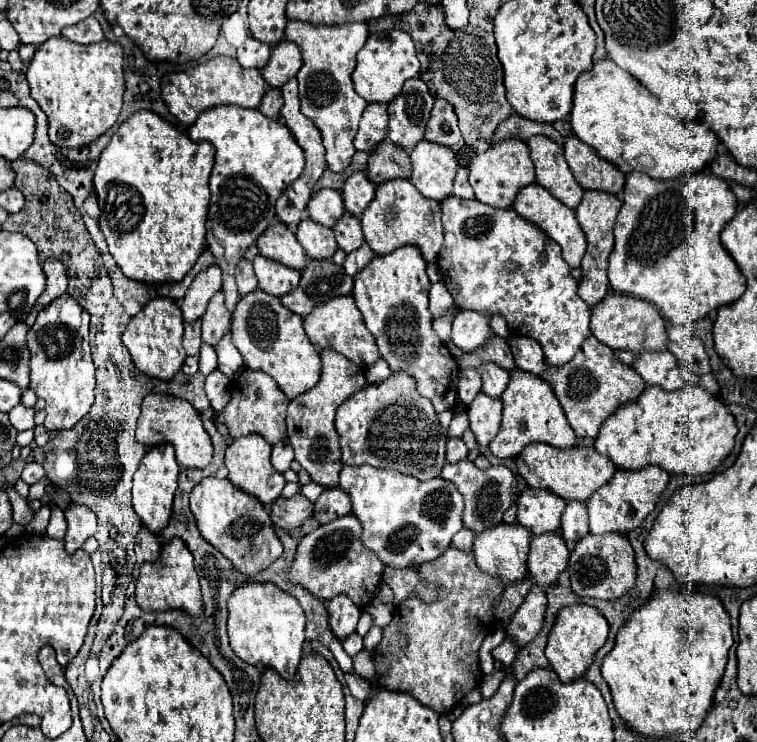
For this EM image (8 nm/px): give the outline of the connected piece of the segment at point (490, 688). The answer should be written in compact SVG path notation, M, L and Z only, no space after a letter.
M494 671L490 675L484 675L482 677L482 683L480 683L480 691L482 691L482 697L484 699L490 699L496 691L498 691L498 685L502 681L502 671Z

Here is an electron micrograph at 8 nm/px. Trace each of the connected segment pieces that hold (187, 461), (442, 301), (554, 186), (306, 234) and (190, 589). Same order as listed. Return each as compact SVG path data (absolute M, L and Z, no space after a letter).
M150 393L142 401L142 415L136 427L136 439L148 447L156 443L172 443L176 449L176 461L182 467L206 467L212 459L212 441L202 427L200 413L186 401L168 393Z
M442 281L434 283L434 285L430 287L430 311L432 311L432 315L434 315L434 317L440 317L442 311L446 311L446 309L452 307L452 305L454 305L454 299L452 299L452 295L448 293L446 285L444 285Z
M542 135L532 137L528 147L536 167L536 183L548 189L570 209L576 209L584 189L574 179L574 173L570 173L570 167L564 159L564 149L556 141L550 141L550 137Z
M312 219L300 221L300 225L296 229L296 237L310 259L332 259L334 251L338 249L334 231Z
M174 537L172 541L162 545L162 553L156 563L142 563L140 577L136 579L136 599L144 611L182 609L194 617L202 613L198 575L196 575L190 551L186 549L186 543L182 539Z

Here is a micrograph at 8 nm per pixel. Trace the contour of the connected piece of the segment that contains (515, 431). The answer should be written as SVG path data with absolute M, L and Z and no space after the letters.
M518 367L514 371L510 371L510 385L506 387L506 393L502 393L500 399L504 405L502 423L500 423L498 435L490 443L490 451L496 457L500 457L500 459L516 457L526 445L530 445L534 441L548 443L548 445L560 447L560 449L568 449L578 443L578 437L574 435L572 427L566 421L562 405L554 397L554 391L550 389L550 385L546 381L542 381L540 377L534 377L534 373L522 371Z

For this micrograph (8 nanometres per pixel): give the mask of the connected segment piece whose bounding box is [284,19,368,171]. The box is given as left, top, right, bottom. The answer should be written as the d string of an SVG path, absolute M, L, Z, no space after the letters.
M290 19L286 25L286 39L294 41L302 49L302 69L296 79L300 83L300 111L310 117L322 133L326 147L326 161L332 171L344 171L354 155L354 135L366 101L356 93L352 85L352 71L356 65L356 53L364 47L368 39L368 25L342 23L342 25L312 25L306 21Z

